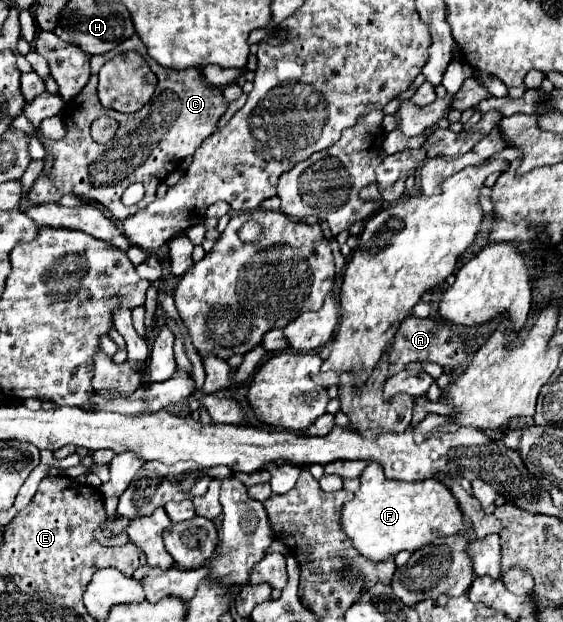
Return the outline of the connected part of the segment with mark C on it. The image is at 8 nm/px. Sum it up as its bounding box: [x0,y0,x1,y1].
[29,56,227,220]

